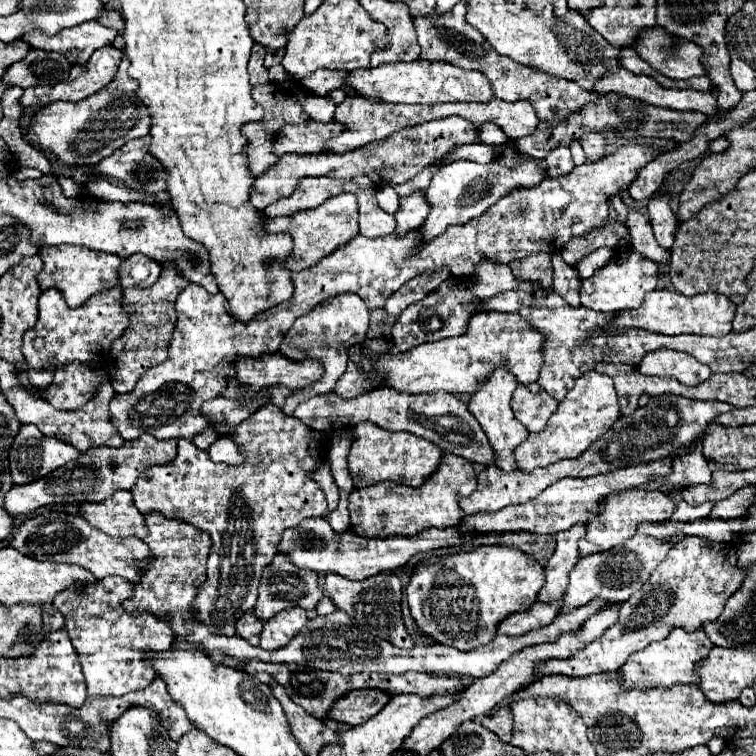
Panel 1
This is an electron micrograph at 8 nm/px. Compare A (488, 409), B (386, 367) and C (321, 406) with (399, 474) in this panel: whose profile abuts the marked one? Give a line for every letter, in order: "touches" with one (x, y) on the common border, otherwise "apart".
A: apart
B: apart
C: touches (402, 431)

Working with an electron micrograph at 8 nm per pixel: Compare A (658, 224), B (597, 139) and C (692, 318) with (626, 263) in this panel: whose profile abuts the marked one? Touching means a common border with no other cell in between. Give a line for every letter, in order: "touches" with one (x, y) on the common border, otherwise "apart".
A: apart
B: apart
C: touches (638, 305)

